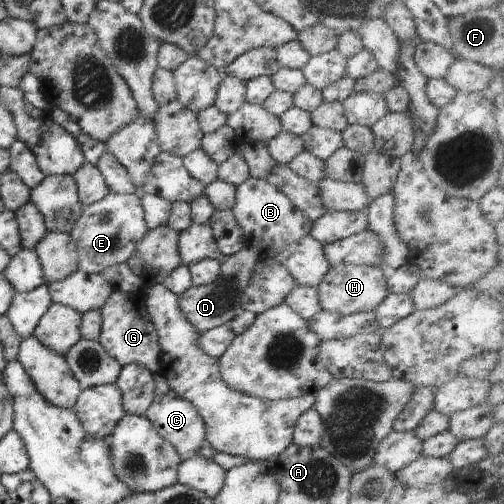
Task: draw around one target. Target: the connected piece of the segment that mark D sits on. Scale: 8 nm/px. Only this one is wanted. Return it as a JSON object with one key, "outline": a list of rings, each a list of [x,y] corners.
{"outline":[[[247,244],[240,252],[221,260],[220,274],[214,282],[209,282],[205,286],[192,286],[186,292],[176,295],[184,318],[190,322],[190,326],[196,332],[204,333],[212,328],[225,325],[234,316],[242,314],[242,294],[258,266],[259,253],[256,248]]]}

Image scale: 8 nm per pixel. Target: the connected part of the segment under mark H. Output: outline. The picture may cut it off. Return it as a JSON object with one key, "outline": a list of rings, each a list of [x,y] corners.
{"outline":[[[338,264],[330,266],[324,280],[315,287],[318,293],[318,302],[323,311],[351,315],[366,311],[374,311],[376,306],[384,302],[389,295],[385,269],[366,264]]]}

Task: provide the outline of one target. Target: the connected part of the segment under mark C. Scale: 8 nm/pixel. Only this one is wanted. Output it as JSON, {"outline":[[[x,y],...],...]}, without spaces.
{"outline":[[[156,373],[153,378],[155,379],[155,398],[145,416],[152,422],[164,442],[174,446],[174,450],[180,455],[182,461],[200,456],[200,449],[207,444],[207,441],[203,420],[198,416],[194,405],[178,397],[172,389],[168,388],[168,383],[162,374]]]}

